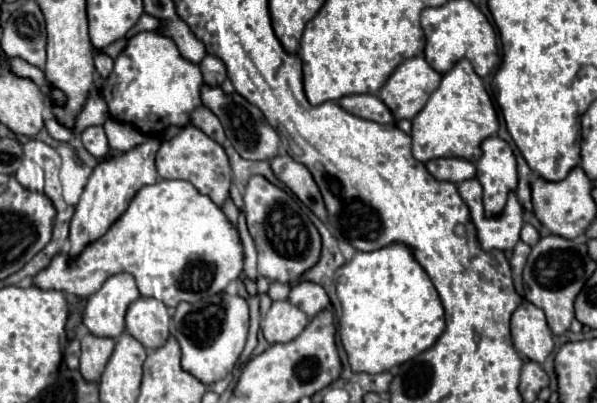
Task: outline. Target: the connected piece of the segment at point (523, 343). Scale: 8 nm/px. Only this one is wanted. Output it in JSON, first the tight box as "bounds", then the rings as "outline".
{"bounds":[511,299,553,363],"outline":[[[525,299],[511,317],[511,335],[515,349],[531,361],[543,363],[553,351],[553,333],[543,311]]]}

